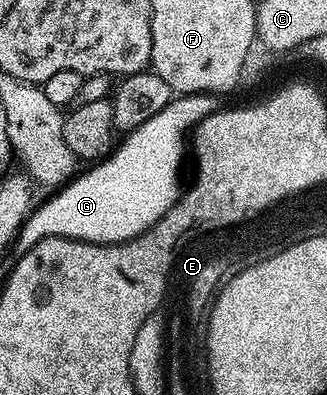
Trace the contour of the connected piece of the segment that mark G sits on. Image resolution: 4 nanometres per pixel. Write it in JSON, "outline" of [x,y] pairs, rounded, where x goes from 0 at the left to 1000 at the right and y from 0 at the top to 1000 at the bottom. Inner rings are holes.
{"outline":[[[581,235],[563,243],[529,243],[526,258],[471,301],[446,301],[434,322],[401,329],[379,359],[358,365],[315,408],[284,415],[272,438],[248,435],[229,453],[208,458],[180,484],[162,486],[150,509],[135,509],[95,532],[92,549],[110,559],[171,559],[171,572],[153,580],[165,600],[226,600],[239,610],[303,610],[339,615],[349,610],[391,610],[440,590],[520,534],[557,486],[550,468],[550,405],[569,397],[569,349],[590,334],[593,319],[676,273],[670,243],[648,235]]]}

